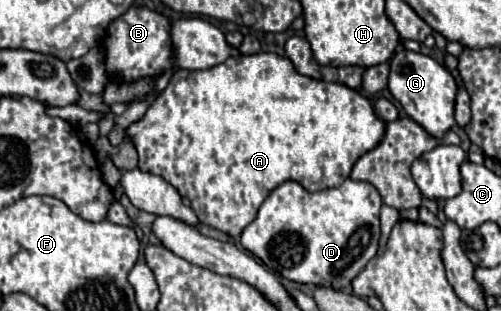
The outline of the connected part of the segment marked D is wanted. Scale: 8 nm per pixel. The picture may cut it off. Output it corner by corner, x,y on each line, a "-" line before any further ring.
348,178
342,186
320,192
308,192
298,182
284,182
266,198
256,220
242,232
242,246
286,280
346,290
350,282
364,270
366,262
376,256
380,238
380,208
380,194
368,182
354,182

